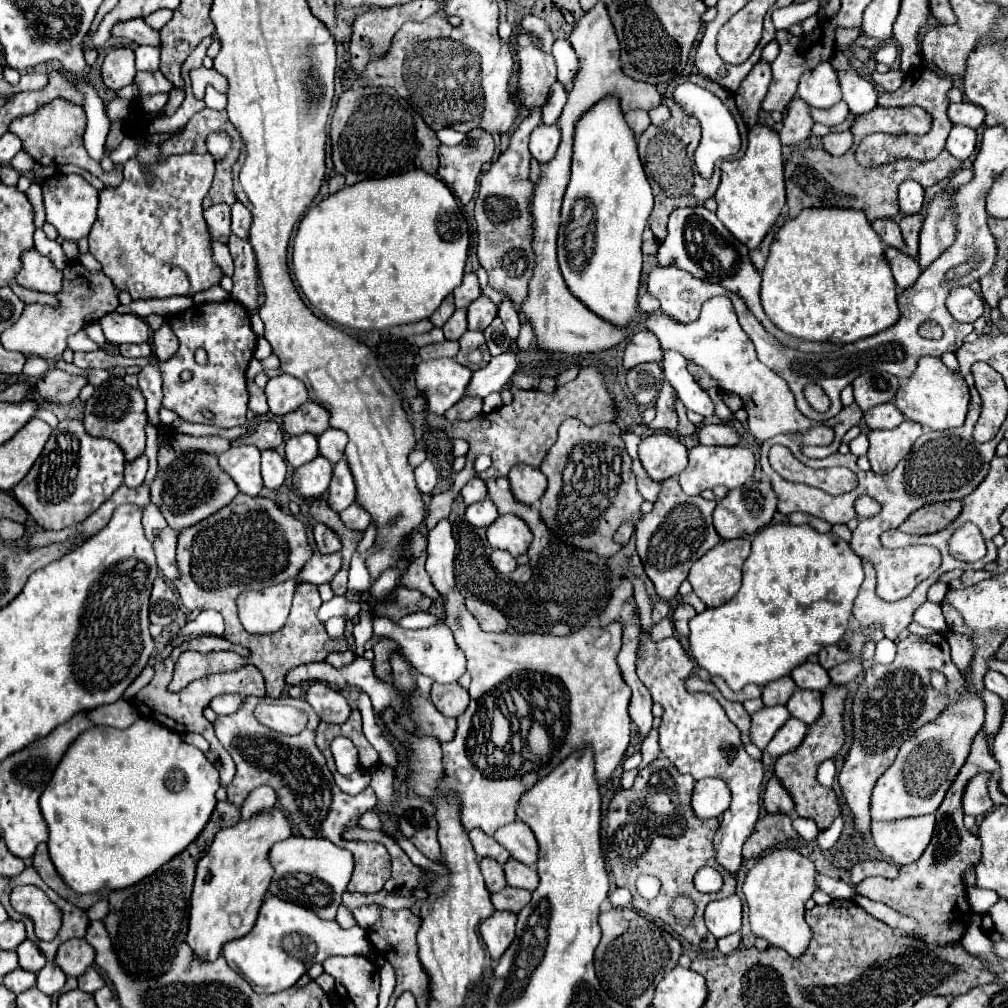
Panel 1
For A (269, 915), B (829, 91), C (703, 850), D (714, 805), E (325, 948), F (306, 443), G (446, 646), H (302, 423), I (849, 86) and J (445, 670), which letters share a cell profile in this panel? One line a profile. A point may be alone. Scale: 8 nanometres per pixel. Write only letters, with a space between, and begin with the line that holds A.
A E
B
C
D
F
G J
H
I

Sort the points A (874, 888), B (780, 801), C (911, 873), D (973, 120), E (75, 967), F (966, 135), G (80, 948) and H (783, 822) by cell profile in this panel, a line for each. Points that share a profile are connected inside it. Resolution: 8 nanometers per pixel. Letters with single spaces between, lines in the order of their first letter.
A C
B
D
E G
F
H

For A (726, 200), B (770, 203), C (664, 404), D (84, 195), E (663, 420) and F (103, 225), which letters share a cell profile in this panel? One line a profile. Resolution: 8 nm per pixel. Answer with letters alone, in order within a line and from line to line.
A B
C E
D
F

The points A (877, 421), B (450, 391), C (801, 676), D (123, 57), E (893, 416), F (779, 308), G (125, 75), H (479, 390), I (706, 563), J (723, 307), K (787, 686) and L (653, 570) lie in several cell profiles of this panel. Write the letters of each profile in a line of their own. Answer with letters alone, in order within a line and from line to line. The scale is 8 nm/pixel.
A E
B
C
D G
F
H
I
J
K
L

